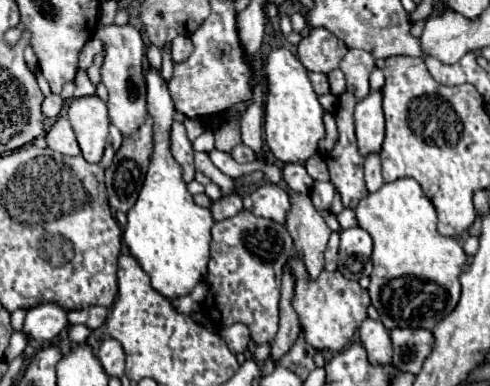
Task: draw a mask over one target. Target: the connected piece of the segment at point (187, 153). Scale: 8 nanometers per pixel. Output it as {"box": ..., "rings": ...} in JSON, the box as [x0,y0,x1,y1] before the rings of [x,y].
{"box":[170,121,194,181],"rings":[[[174,121],[172,123],[172,129],[170,129],[170,151],[176,159],[176,163],[182,167],[182,179],[184,181],[192,181],[194,179],[194,149],[192,149],[192,143],[188,141],[186,137],[186,129],[180,121]]]}

